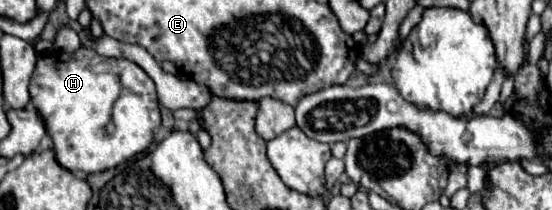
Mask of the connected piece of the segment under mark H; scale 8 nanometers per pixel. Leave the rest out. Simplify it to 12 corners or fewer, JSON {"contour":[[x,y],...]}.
{"contour":[[88,47],[40,55],[30,97],[68,171],[160,129],[152,79]]}

